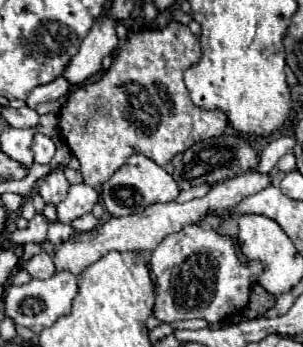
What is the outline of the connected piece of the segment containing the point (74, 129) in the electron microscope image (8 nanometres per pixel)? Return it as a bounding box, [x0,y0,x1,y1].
[59,21,227,189]

